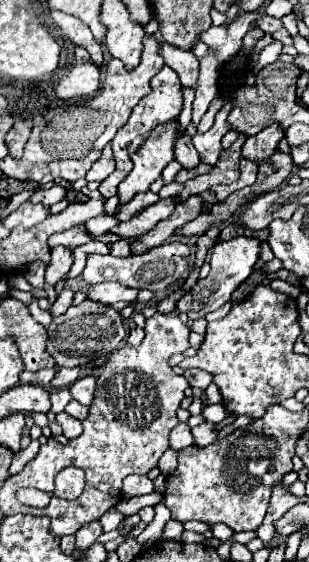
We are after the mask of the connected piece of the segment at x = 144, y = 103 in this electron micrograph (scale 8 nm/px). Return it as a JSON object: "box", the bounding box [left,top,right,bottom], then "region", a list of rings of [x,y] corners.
{"box":[98,65,184,199],"region":[[[164,65],[162,71],[152,79],[150,85],[152,85],[150,95],[144,97],[144,99],[136,105],[136,109],[132,111],[128,123],[116,133],[116,137],[114,137],[112,143],[110,143],[110,145],[112,145],[112,151],[114,151],[114,159],[116,159],[116,171],[114,171],[112,175],[108,175],[108,177],[100,183],[100,187],[98,187],[98,191],[100,191],[102,197],[106,197],[106,199],[116,195],[118,183],[124,181],[124,177],[132,171],[132,159],[130,159],[130,155],[136,153],[136,149],[140,149],[140,145],[144,143],[144,137],[148,137],[148,133],[152,133],[152,129],[154,129],[156,125],[162,125],[162,123],[168,123],[168,121],[178,119],[178,115],[180,115],[180,111],[182,111],[184,97],[182,97],[182,85],[180,85],[180,79],[178,79],[178,73],[176,73],[176,71],[172,71],[172,69],[168,69],[168,67]]]}

